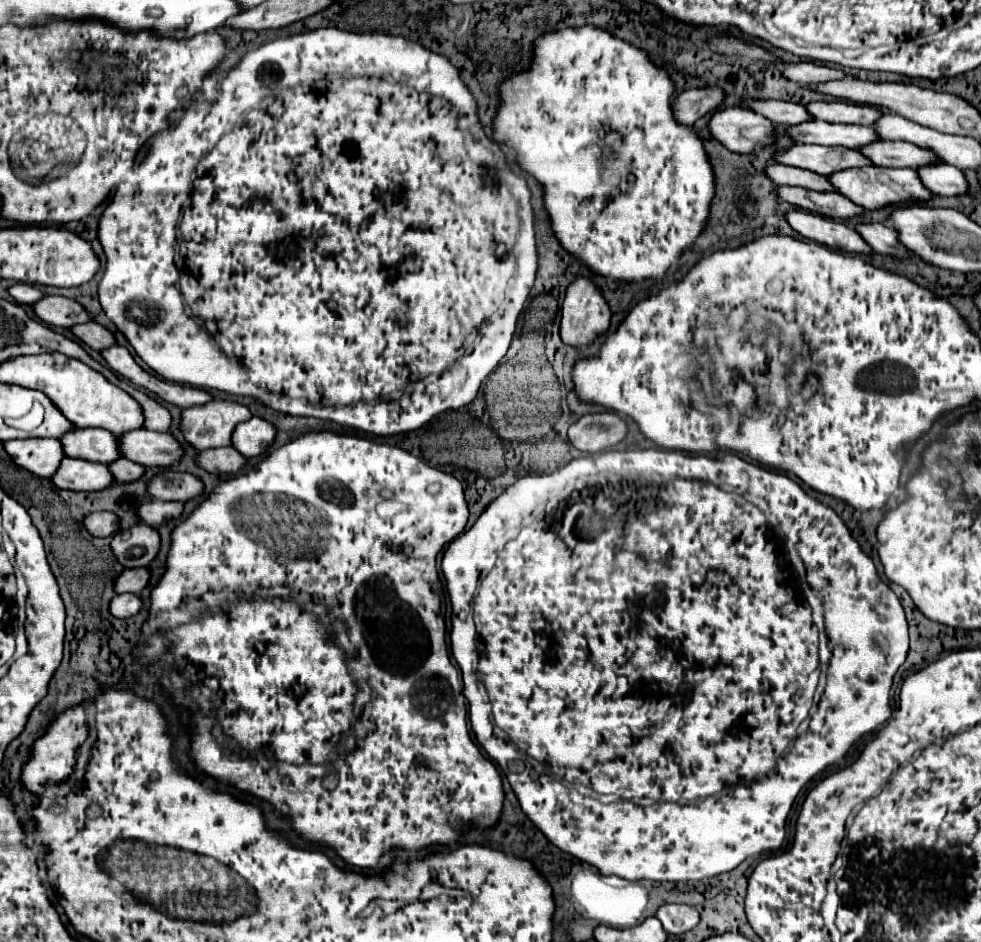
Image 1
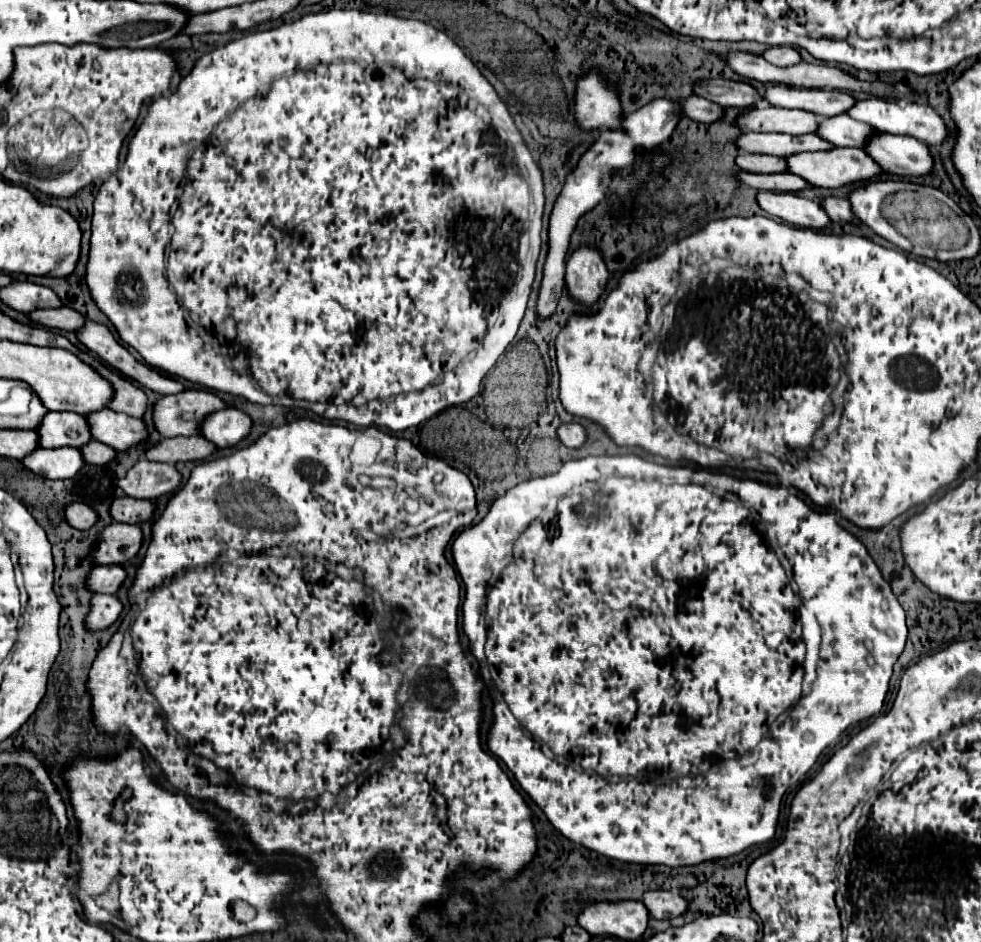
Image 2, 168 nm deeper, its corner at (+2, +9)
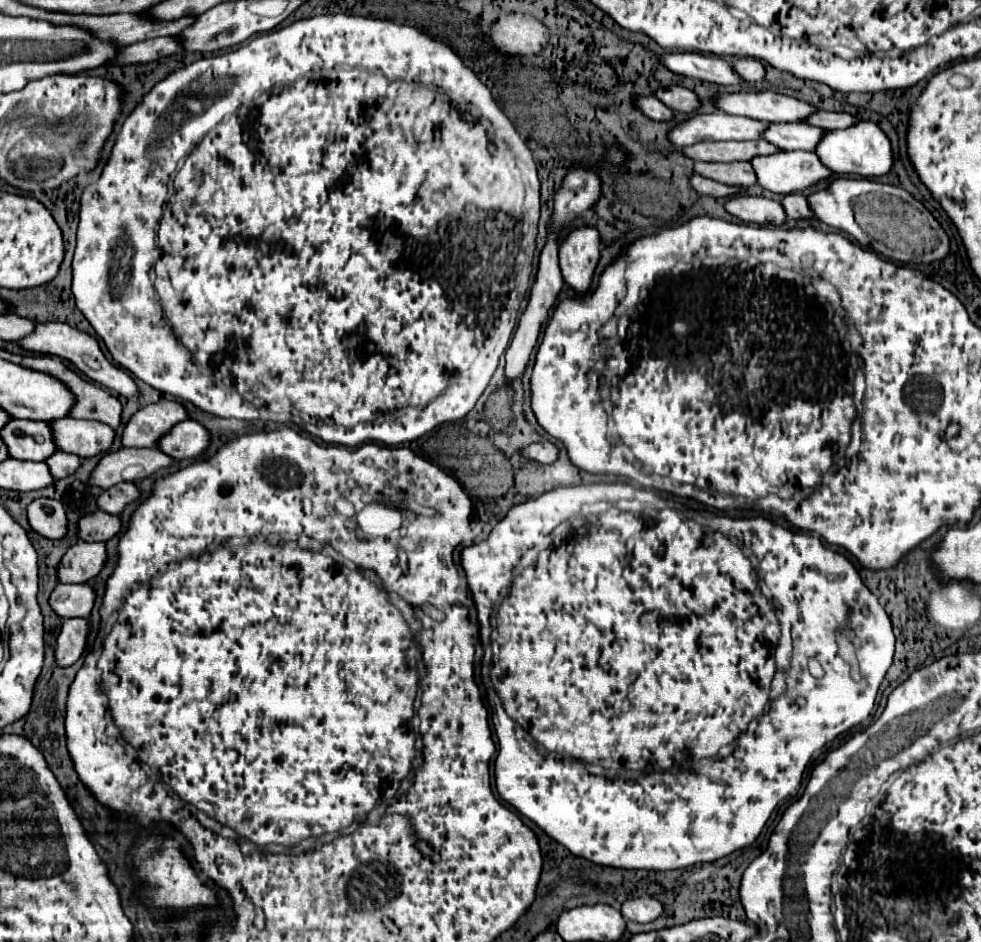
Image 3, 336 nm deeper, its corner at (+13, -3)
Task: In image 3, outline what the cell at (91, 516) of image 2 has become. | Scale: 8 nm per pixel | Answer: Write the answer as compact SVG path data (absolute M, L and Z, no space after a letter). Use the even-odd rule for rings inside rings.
M40 497L26 507L30 527L46 539L62 539L66 535L66 513L60 501Z

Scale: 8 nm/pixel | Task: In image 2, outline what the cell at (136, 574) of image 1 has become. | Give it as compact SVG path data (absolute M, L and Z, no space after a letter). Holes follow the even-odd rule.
M97 565L89 577L87 577L87 587L93 593L117 593L123 581L127 579L127 573L121 565Z

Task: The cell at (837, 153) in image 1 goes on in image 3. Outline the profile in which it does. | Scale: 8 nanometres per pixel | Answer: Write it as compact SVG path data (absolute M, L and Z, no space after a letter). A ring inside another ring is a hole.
M716 141L716 143L694 143L690 147L682 147L686 157L694 161L750 161L758 155L772 155L780 151L768 141Z

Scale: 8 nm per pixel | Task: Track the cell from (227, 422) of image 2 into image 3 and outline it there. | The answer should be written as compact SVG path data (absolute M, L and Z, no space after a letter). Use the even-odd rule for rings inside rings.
M186 419L178 423L174 429L170 429L170 433L162 437L162 441L158 441L158 449L168 457L180 461L198 457L200 453L206 451L208 443L210 443L208 431L200 423Z

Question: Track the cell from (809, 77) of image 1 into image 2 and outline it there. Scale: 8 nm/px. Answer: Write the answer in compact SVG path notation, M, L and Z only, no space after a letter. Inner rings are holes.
M771 47L771 49L767 49L767 51L763 53L763 57L765 57L769 63L777 65L777 67L791 67L791 65L801 63L801 55L799 55L799 51L793 49L793 47Z

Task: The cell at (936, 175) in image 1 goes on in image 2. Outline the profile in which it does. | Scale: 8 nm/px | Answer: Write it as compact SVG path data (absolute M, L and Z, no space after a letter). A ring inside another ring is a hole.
M877 133L865 151L889 173L899 177L923 177L933 171L933 157L925 143L915 137Z

